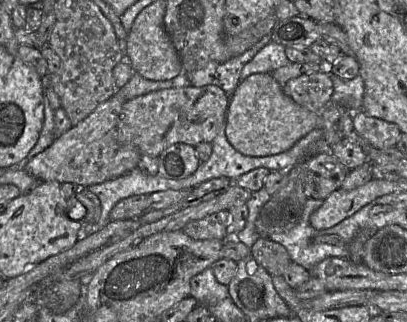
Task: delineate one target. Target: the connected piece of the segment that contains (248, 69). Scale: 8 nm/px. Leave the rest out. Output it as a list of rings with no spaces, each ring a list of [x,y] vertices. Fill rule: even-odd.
[[[270,41],[257,52],[252,60],[244,65],[240,74],[240,82],[252,74],[272,73],[290,63],[285,54],[285,47]]]

